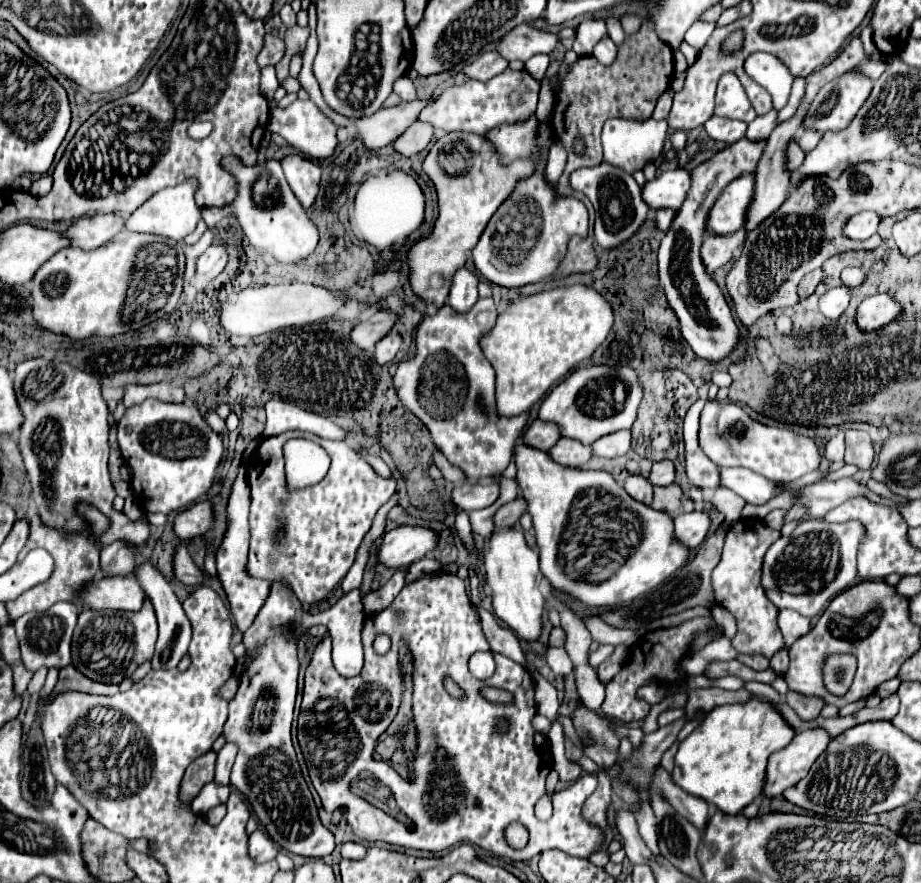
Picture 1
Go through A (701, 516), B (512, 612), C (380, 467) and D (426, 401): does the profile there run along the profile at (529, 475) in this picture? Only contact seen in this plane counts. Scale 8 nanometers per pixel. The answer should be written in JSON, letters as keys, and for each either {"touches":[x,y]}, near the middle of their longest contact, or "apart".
{"A":{"touches":[679,537]},"B":{"touches":[539,564]},"C":"apart","D":{"touches":[513,449]}}

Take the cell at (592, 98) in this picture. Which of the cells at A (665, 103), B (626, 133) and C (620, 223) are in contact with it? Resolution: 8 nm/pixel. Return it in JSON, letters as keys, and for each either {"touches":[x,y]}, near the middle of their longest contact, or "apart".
{"A":{"touches":[657,101]},"B":{"touches":[623,118]},"C":{"touches":[593,166]}}

